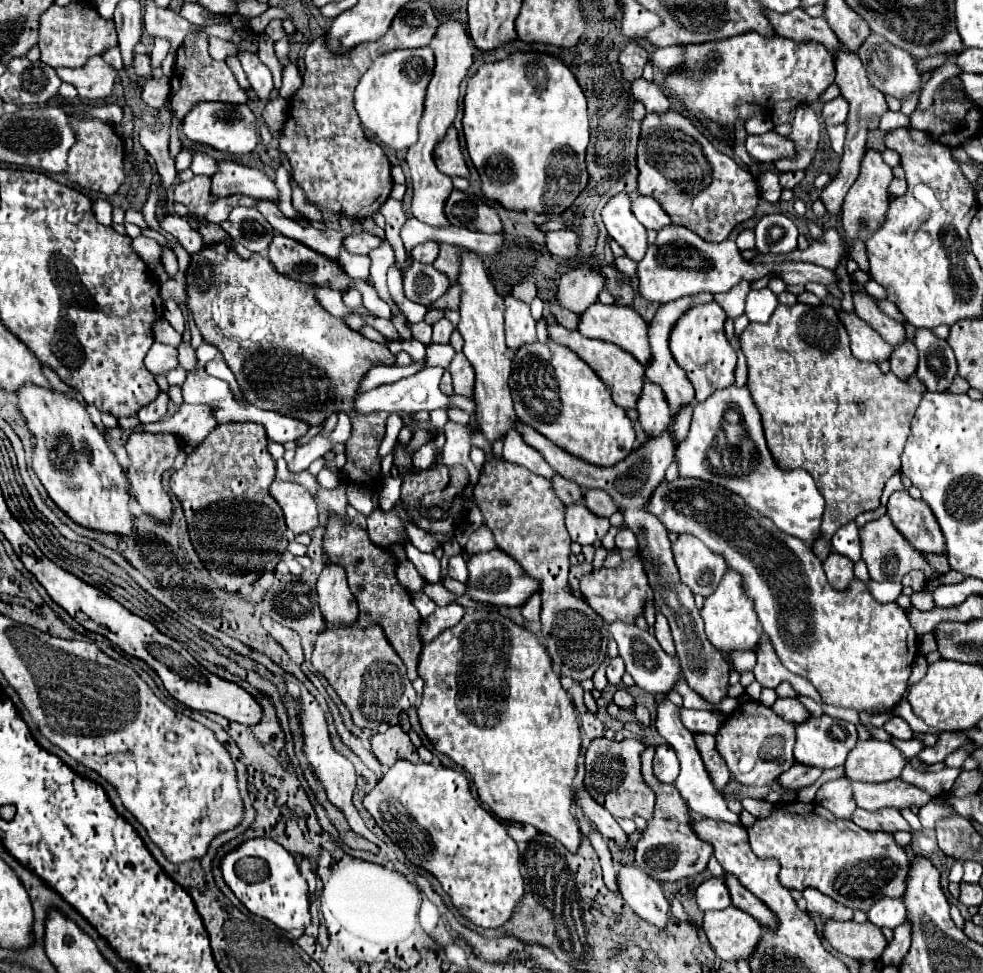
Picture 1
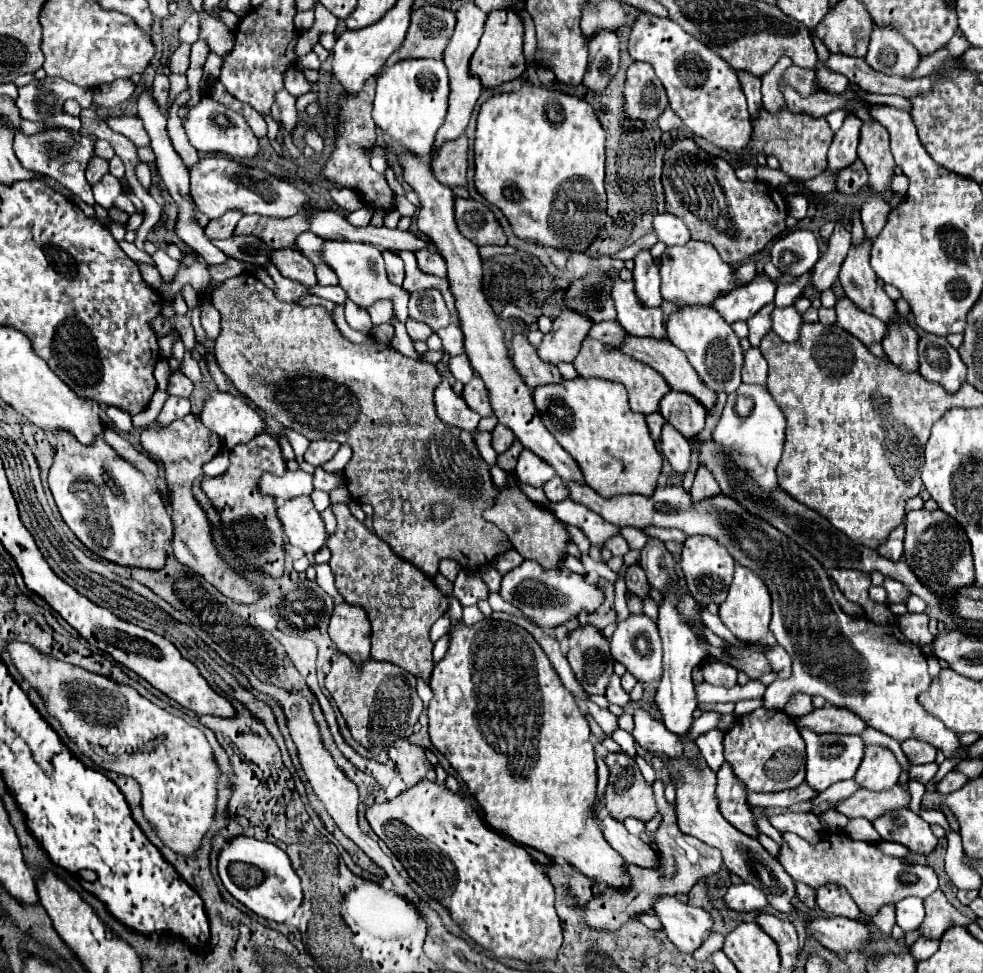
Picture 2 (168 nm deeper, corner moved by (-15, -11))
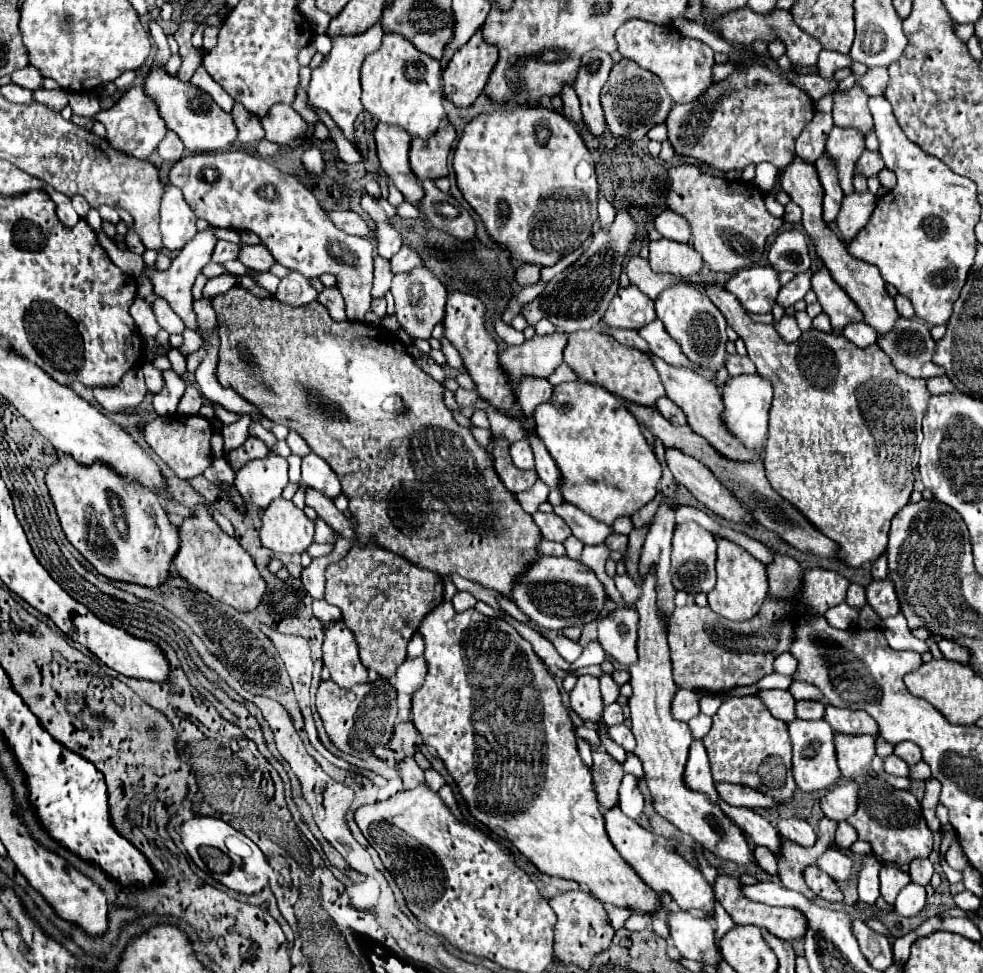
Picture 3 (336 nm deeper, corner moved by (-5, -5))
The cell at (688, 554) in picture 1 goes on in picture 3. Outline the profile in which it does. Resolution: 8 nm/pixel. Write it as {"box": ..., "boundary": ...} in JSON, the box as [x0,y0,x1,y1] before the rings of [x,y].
{"box":[670,523,716,595],"boundary":[[[680,523],[674,531],[674,543],[672,543],[672,567],[670,577],[678,591],[686,591],[690,595],[694,593],[708,593],[716,585],[716,539],[710,531],[700,527],[698,523]]]}

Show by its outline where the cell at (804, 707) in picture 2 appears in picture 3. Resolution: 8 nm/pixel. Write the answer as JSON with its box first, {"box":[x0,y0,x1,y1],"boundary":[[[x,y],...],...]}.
{"box":[796,701,826,719],"boundary":[[[798,701],[796,711],[800,719],[824,719],[826,715],[826,701]]]}

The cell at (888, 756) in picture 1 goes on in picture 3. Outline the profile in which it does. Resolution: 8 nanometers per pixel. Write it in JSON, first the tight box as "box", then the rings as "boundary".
{"box":[834,733,874,777],"boundary":[[[834,733],[838,767],[844,777],[868,775],[874,757],[874,739],[870,735],[842,735]]]}

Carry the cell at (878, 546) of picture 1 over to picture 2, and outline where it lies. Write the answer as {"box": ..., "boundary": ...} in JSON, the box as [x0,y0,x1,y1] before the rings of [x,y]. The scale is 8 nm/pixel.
{"box":[884,577,910,603],"boundary":[[[892,577],[884,579],[884,589],[888,591],[888,599],[890,603],[906,603],[906,599],[910,597],[908,587],[900,581],[892,581]]]}

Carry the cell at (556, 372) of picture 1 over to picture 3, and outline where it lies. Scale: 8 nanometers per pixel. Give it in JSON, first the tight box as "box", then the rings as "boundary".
{"box":[536,383,662,527],"boundary":[[[560,383],[550,401],[536,409],[536,433],[562,471],[562,499],[612,527],[618,517],[632,517],[658,493],[662,467],[646,443],[638,421],[624,403],[600,385]]]}

